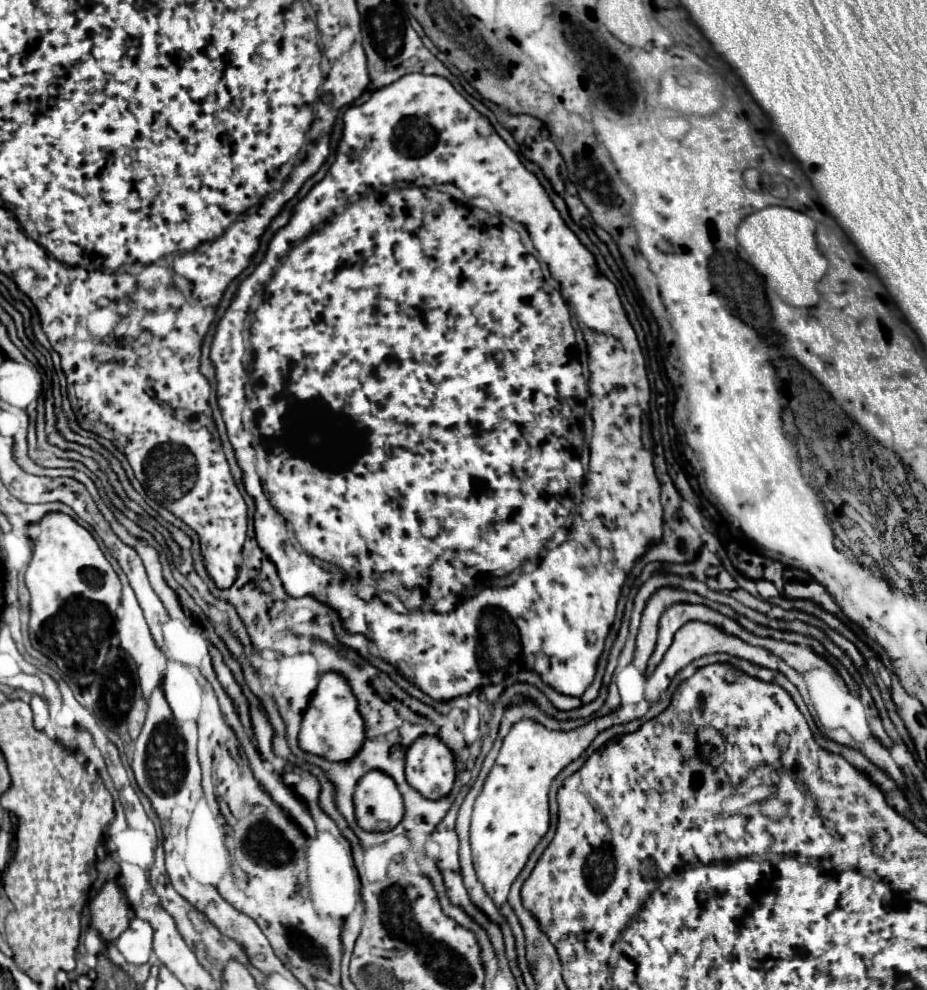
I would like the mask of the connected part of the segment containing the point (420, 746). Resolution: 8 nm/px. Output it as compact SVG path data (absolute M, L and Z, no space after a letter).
M423 736L411 744L405 760L407 782L429 800L445 798L455 782L451 750L439 738Z

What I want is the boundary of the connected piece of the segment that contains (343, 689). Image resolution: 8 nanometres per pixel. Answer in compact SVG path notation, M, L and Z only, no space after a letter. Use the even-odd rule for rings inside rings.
M329 672L323 674L319 680L319 686L303 714L303 724L299 732L299 746L303 752L317 754L329 762L351 762L357 752L361 750L365 740L363 734L363 720L357 710L357 700L349 688L349 684L343 680L343 676Z

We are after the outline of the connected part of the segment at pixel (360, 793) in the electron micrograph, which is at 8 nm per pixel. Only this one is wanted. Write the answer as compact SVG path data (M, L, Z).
M367 772L353 794L357 824L367 832L393 830L403 820L403 800L395 782L379 772Z

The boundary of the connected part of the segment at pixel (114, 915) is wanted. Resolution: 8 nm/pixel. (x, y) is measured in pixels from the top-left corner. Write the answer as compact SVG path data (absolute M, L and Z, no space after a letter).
M115 880L107 882L101 892L91 898L89 916L91 928L95 928L105 942L115 942L127 930L131 908Z

